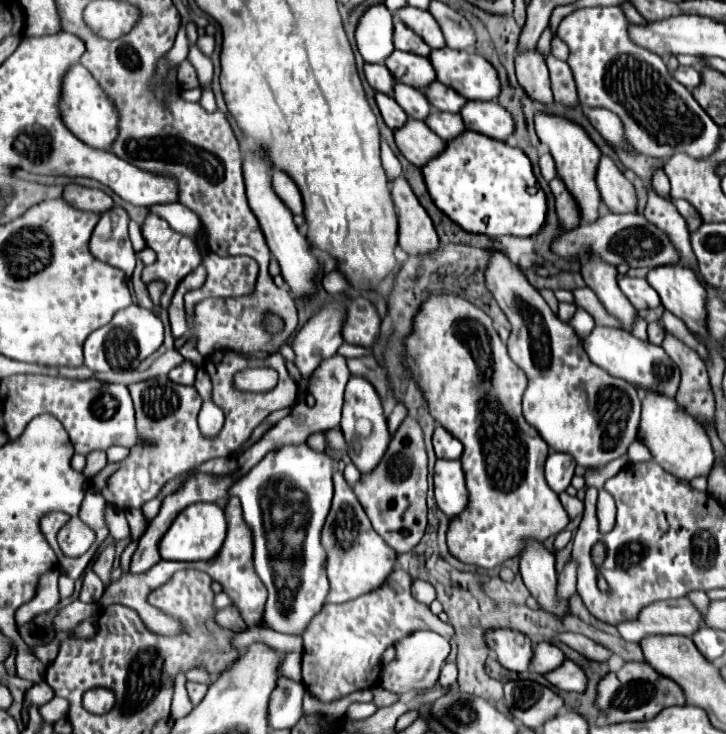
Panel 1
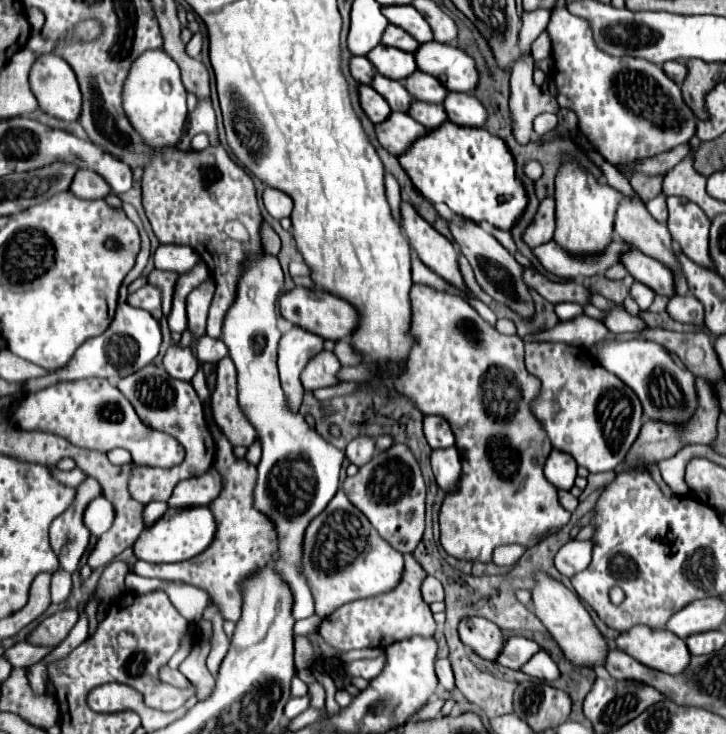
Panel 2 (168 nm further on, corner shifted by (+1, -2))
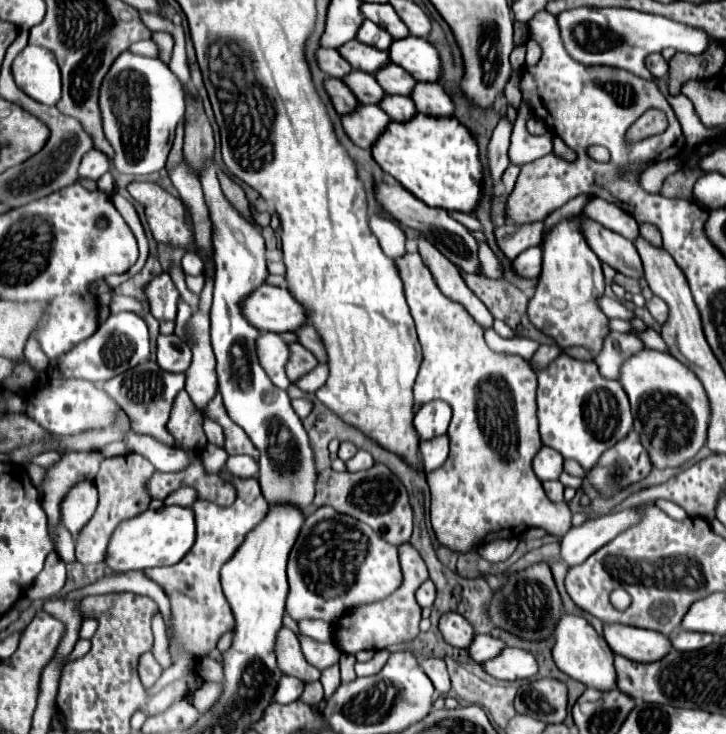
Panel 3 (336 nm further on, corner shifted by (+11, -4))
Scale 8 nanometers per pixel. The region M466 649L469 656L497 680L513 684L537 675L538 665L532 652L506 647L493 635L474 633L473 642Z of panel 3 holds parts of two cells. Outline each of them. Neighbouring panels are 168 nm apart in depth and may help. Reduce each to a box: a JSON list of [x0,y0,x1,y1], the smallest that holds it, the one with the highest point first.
[[467,633,506,664],[481,647,538,684]]

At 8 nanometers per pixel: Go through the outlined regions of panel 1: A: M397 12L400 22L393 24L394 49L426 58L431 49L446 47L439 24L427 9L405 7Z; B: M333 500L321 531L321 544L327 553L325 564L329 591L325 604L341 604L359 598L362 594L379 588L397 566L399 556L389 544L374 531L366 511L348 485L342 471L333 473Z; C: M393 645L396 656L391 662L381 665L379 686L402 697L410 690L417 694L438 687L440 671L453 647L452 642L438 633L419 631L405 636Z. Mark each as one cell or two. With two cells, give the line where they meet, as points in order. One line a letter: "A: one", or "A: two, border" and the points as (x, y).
A: two, border (400, 21), (409, 27), (430, 49)
B: one
C: one

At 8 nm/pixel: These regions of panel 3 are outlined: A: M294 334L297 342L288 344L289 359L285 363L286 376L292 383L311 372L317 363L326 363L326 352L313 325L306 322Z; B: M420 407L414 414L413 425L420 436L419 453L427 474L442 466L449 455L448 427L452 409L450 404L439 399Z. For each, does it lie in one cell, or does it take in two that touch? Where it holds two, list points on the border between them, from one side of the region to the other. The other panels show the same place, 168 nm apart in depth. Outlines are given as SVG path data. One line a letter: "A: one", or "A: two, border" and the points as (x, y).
A: two, border (296, 342), (305, 347), (318, 362)
B: two, border (447, 433), (433, 437), (420, 441)

